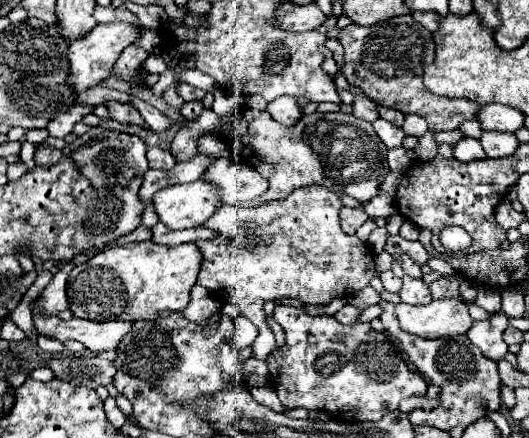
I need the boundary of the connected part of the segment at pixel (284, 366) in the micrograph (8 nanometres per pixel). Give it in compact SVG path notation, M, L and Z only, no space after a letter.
M287 305L274 307L274 319L284 327L286 343L274 349L266 363L270 384L288 409L324 409L340 422L378 421L398 409L402 399L426 395L428 383L424 377L410 371L392 347L390 337L384 331L374 331L370 323L342 325L334 317L314 317Z

